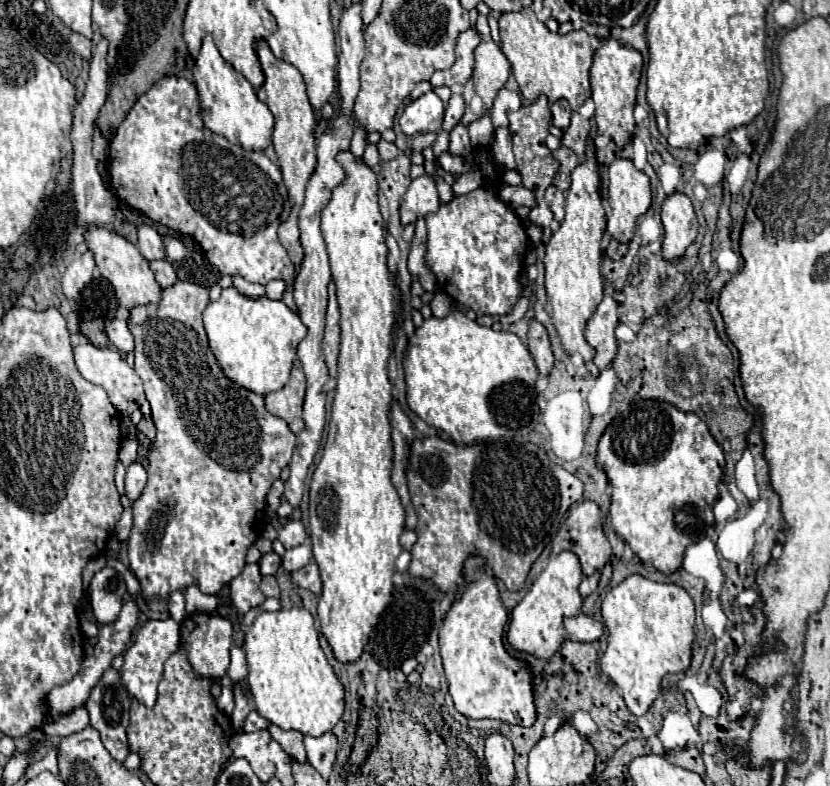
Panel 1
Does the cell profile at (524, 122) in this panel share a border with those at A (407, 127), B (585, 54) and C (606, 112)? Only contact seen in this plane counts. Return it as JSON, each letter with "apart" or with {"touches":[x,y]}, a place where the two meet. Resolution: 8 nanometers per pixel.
{"A":"apart","B":{"touches":[544,96]},"C":"apart"}

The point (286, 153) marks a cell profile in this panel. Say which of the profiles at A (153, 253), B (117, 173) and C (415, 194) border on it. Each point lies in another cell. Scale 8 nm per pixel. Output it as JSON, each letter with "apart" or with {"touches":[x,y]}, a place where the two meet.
{"A":"apart","B":{"touches":[286,219]},"C":"apart"}

